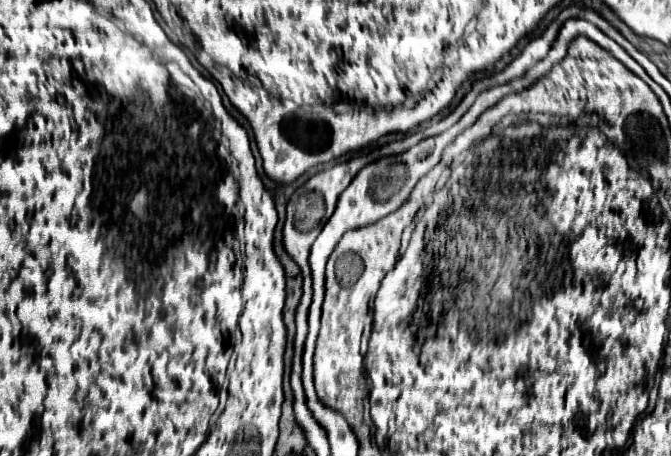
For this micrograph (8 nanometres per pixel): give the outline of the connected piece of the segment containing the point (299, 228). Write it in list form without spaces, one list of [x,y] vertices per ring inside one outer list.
[[[358,155],[358,157],[354,157],[354,159],[346,161],[346,163],[336,163],[332,169],[312,175],[290,197],[288,213],[286,213],[286,223],[284,223],[284,247],[286,247],[286,251],[290,253],[290,257],[299,267],[310,267],[308,258],[316,237],[320,235],[324,223],[332,217],[340,193],[350,185],[352,177],[360,169],[362,169],[362,155]]]

